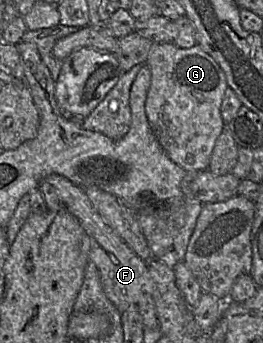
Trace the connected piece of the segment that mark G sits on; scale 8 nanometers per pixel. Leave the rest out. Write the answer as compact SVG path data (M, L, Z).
M171 42L154 43L145 65L150 70L145 113L162 150L186 172L208 170L215 142L226 126L220 111L228 88L224 72L197 44L180 48Z

